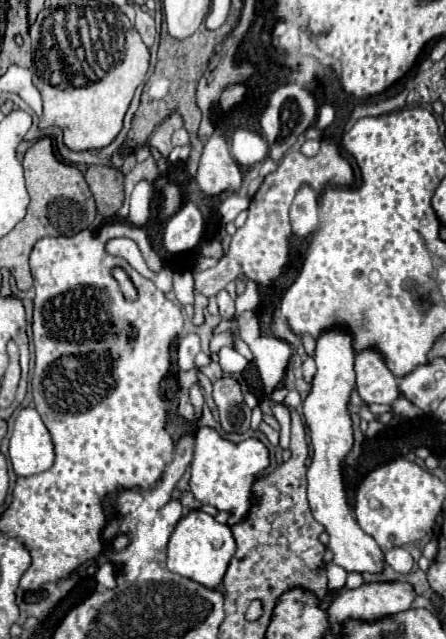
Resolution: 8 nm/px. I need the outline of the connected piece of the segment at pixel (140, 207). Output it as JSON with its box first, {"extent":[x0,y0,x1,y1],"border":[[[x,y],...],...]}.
{"extent":[129,181,153,227],"border":[[[141,181],[135,185],[133,189],[133,195],[131,195],[131,209],[129,209],[129,221],[131,225],[137,225],[137,227],[143,227],[149,219],[149,203],[151,203],[151,197],[153,197],[153,183],[147,183],[147,181]]]}

